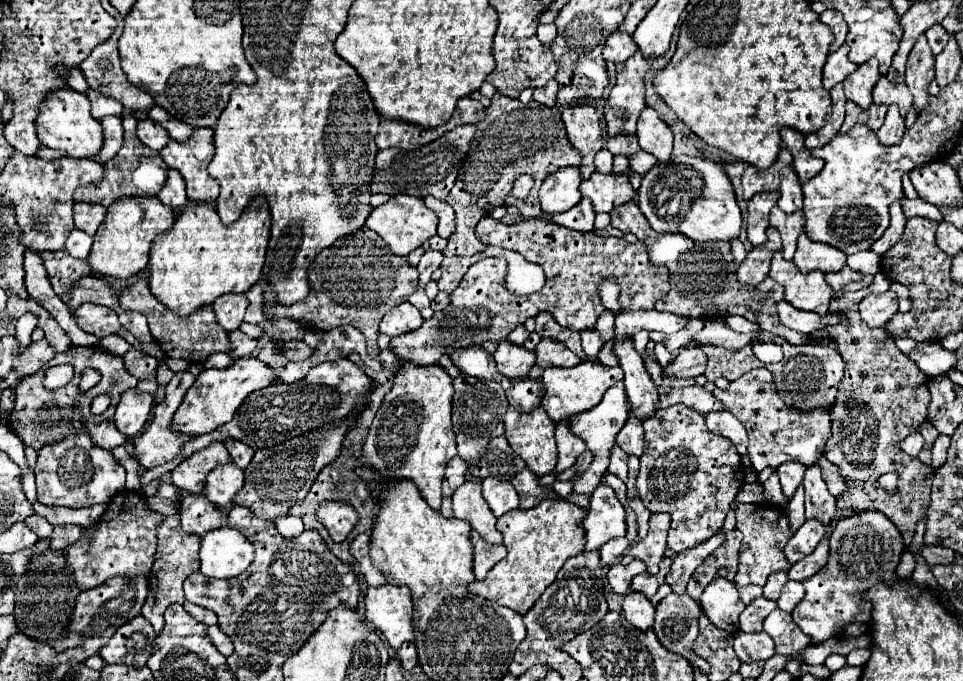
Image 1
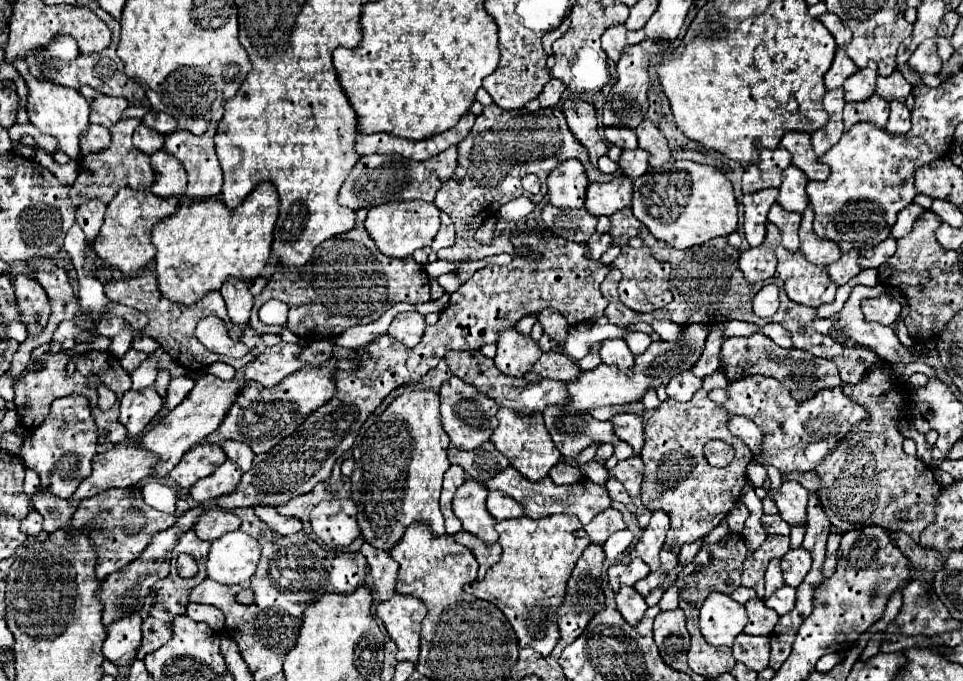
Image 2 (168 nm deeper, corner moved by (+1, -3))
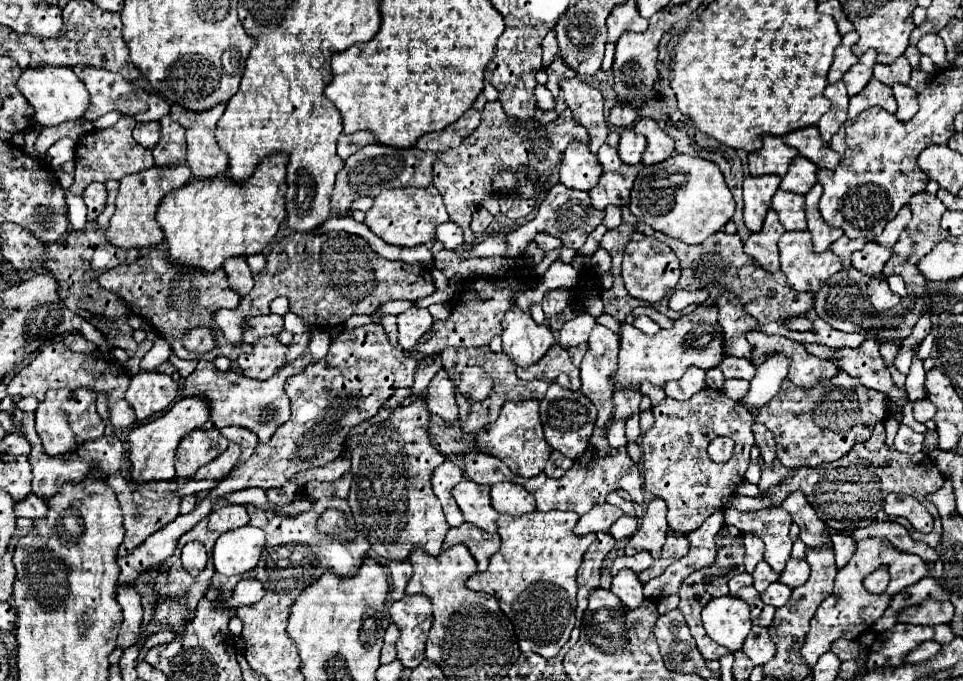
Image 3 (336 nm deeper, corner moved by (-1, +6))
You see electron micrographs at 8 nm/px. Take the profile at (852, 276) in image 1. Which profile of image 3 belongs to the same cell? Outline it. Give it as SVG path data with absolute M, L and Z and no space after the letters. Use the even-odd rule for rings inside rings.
M842 235L838 241L834 241L832 243L832 251L840 257L840 261L842 261L842 267L852 267L850 265L850 255L854 253L854 251L858 251L858 249L862 249L864 247L864 243L866 243L866 239L864 237L858 237L858 239L848 239L846 235Z

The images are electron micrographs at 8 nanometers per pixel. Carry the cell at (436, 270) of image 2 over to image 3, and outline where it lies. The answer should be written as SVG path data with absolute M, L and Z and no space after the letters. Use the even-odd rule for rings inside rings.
M488 237L482 243L476 243L476 245L472 245L472 247L466 249L466 253L478 253L480 257L504 255L504 251L506 251L506 241L498 241L494 237Z

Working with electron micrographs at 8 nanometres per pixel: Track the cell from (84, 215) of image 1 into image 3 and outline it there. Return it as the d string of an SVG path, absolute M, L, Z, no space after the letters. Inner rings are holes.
M94 183L94 185L88 185L86 191L84 191L84 203L88 207L88 221L94 221L102 211L104 211L104 205L106 205L106 187L104 183Z

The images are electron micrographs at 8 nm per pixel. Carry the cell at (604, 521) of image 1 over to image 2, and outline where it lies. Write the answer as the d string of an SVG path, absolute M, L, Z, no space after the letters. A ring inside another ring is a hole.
M608 508L602 514L596 514L592 518L592 522L584 526L584 532L590 536L590 540L594 544L604 544L610 534L614 534L622 528L626 528L626 524L622 520L622 514L614 508Z

